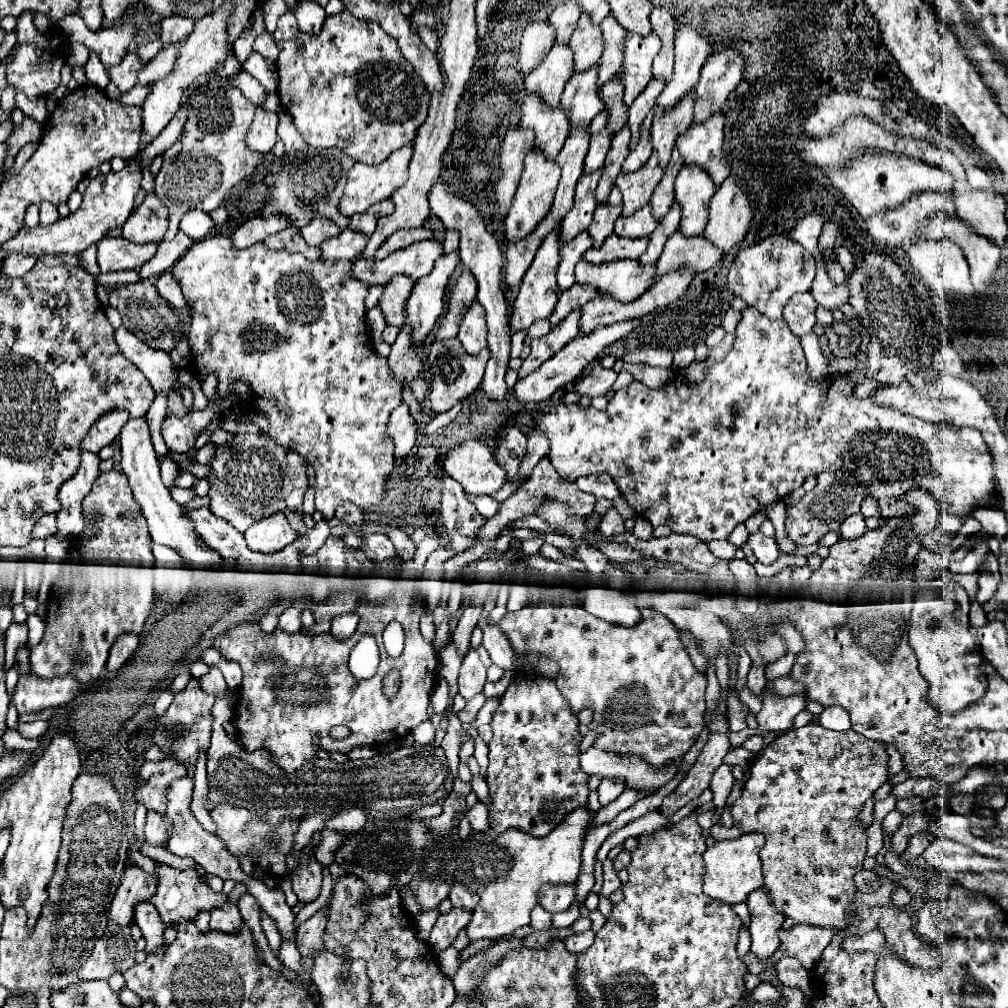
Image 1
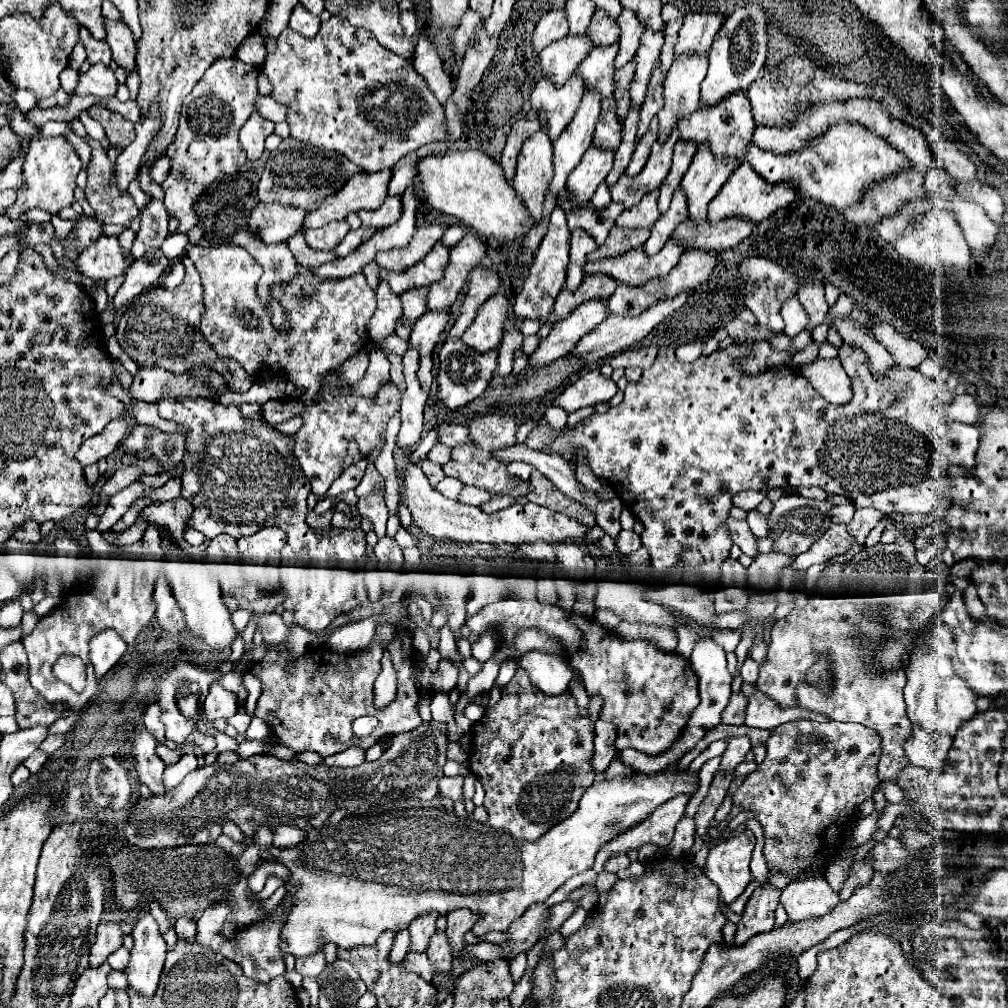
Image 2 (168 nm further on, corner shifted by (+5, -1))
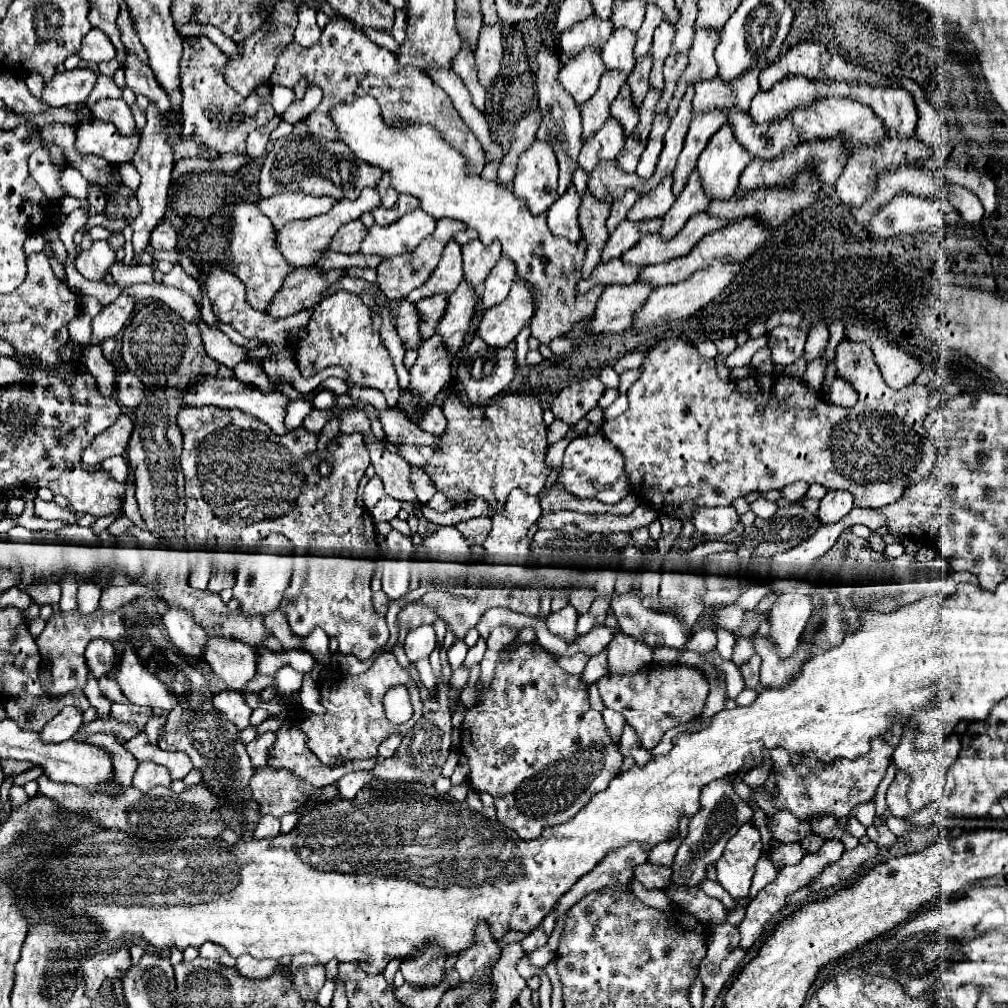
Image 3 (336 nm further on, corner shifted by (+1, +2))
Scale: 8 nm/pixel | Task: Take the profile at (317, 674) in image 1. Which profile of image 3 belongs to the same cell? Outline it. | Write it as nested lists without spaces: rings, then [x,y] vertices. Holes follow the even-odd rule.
[[[386,653],[378,655],[374,665],[366,673],[362,673],[358,677],[354,677],[354,675],[340,675],[338,685],[332,685],[332,679],[324,681],[320,685],[320,695],[322,695],[322,705],[326,707],[324,715],[310,715],[308,717],[302,711],[296,711],[294,717],[296,717],[298,727],[302,727],[302,731],[308,733],[310,751],[324,765],[332,765],[338,759],[354,761],[354,759],[374,757],[374,751],[378,749],[378,745],[386,737],[390,737],[392,733],[398,733],[398,735],[404,737],[414,727],[414,723],[422,717],[422,713],[424,713],[424,705],[420,701],[420,693],[418,693],[416,683],[410,679],[408,671],[398,665],[398,661],[394,657],[386,659]],[[394,685],[406,685],[406,689],[410,691],[410,697],[412,697],[414,715],[404,725],[392,725],[386,719],[386,715],[384,715],[382,697]]]

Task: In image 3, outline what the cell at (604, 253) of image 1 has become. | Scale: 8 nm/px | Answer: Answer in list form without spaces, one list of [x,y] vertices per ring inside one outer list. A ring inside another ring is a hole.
[[[646,219],[646,221],[622,221],[614,233],[610,233],[610,239],[604,245],[602,261],[612,261],[616,257],[622,257],[628,249],[632,249],[638,239],[646,233],[658,233],[662,227],[662,219]]]

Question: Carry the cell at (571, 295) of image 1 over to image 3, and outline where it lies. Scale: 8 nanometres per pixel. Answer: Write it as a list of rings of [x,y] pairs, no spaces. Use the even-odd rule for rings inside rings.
[[[622,259],[600,263],[594,267],[594,271],[588,279],[578,283],[578,295],[586,293],[588,289],[592,289],[598,283],[602,283],[602,285],[630,285],[630,283],[634,283],[634,279],[638,277],[640,271],[642,271],[642,267],[630,265]]]

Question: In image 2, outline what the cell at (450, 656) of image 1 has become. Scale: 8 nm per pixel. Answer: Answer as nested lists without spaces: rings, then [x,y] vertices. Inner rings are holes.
[[[448,740],[448,754],[446,754],[448,760],[466,760],[468,754],[462,750],[462,746],[458,742],[452,742]]]

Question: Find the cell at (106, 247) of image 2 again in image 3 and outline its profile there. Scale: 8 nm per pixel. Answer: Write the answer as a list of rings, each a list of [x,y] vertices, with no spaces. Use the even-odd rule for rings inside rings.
[[[94,241],[88,251],[80,251],[76,257],[76,269],[86,279],[104,279],[108,267],[116,261],[116,253],[108,241]]]

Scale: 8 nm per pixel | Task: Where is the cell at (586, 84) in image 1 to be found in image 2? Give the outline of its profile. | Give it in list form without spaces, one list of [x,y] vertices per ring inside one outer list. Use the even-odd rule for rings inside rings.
[[[618,44],[606,48],[594,48],[576,68],[576,74],[582,76],[586,90],[598,92],[602,98],[612,96],[614,92],[614,56]]]

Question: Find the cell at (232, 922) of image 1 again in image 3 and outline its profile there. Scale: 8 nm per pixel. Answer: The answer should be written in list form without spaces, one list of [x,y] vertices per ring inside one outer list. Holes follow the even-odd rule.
[[[206,943],[200,947],[200,957],[204,959],[212,959],[224,967],[234,967],[236,959],[232,959],[224,949],[220,949],[220,945],[214,945],[214,943]]]

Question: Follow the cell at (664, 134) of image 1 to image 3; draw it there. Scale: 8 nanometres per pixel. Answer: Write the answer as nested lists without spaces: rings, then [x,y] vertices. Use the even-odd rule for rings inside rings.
[[[698,29],[696,31],[694,45],[688,51],[690,63],[678,79],[676,93],[668,105],[668,117],[674,117],[674,113],[678,111],[678,103],[682,99],[688,83],[696,83],[696,81],[710,79],[710,77],[718,75],[718,65],[714,59],[714,51],[716,51],[718,43],[720,43],[720,31],[712,31],[712,29]]]

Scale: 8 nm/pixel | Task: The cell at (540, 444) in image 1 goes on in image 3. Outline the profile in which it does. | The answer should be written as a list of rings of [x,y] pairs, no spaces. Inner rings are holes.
[[[436,493],[436,495],[426,503],[426,507],[434,509],[434,511],[438,511],[438,513],[444,513],[444,511],[452,509],[450,501],[446,501],[446,497],[442,497],[442,493]]]

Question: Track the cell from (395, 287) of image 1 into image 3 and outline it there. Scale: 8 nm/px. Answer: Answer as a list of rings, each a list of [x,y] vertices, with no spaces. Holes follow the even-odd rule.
[[[442,293],[442,297],[424,297],[416,303],[416,309],[420,313],[420,335],[422,339],[430,339],[436,333],[436,327],[446,311],[448,295]]]

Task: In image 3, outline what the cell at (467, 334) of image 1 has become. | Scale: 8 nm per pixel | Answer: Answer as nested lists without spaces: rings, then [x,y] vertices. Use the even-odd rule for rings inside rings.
[[[514,281],[508,297],[500,305],[494,305],[494,307],[486,309],[486,313],[484,313],[482,321],[480,321],[480,327],[478,327],[478,335],[490,347],[506,347],[526,327],[526,323],[532,319],[532,315],[534,315],[532,293],[528,291],[528,287],[522,281]]]

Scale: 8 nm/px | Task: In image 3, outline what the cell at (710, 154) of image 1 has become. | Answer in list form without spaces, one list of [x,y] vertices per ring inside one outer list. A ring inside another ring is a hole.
[[[750,69],[734,81],[722,81],[720,77],[714,77],[710,81],[698,81],[694,95],[694,111],[728,111],[728,107],[732,105],[740,105],[742,111],[748,111],[752,97],[760,89],[758,73],[758,69]]]

